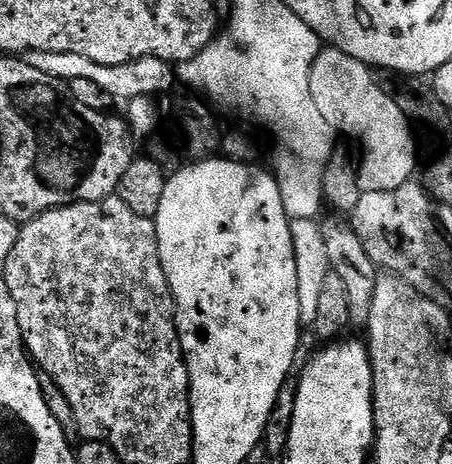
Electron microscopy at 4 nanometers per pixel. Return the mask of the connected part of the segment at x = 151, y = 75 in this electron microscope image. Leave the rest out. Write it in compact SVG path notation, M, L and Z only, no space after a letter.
M26 52L23 58L27 66L35 66L35 70L43 70L56 80L70 81L75 78L88 78L106 92L114 101L128 102L141 97L155 98L159 92L165 92L175 84L175 72L168 60L160 60L158 56L148 56L132 60L119 66L103 66L99 62L91 62L91 58L83 58L83 54L59 54L58 52Z

